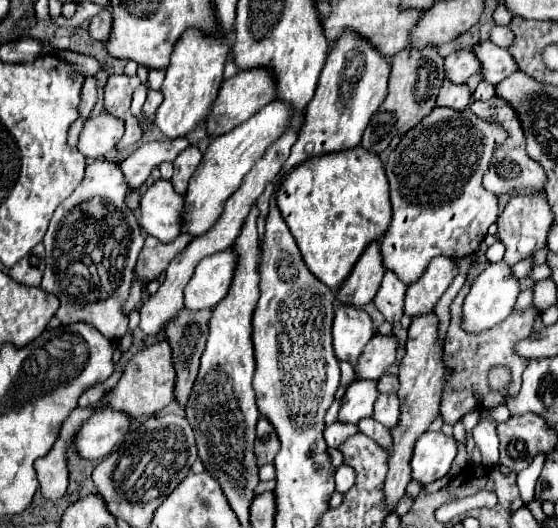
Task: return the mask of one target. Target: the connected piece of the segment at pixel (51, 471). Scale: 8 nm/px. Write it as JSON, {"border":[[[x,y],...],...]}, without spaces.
{"border":[[[78,407],[70,417],[64,421],[62,431],[50,449],[48,455],[36,461],[36,473],[40,481],[40,493],[48,501],[60,501],[66,495],[68,489],[68,447],[74,445],[76,433],[82,427],[82,421],[86,421],[94,413],[92,407]]]}

